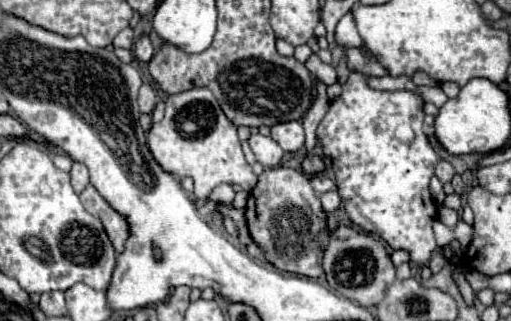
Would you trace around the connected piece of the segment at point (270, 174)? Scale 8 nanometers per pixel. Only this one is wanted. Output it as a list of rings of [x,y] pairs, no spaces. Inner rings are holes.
[[[266,168],[258,176],[256,188],[250,192],[246,204],[246,220],[254,242],[264,250],[268,262],[278,270],[320,278],[322,252],[328,240],[326,214],[320,198],[310,186],[310,176],[292,168]]]

